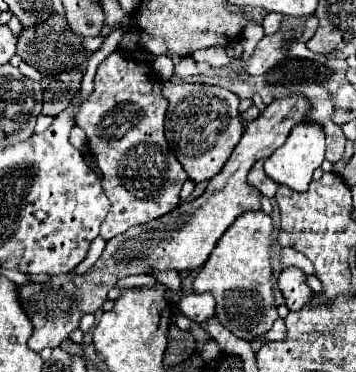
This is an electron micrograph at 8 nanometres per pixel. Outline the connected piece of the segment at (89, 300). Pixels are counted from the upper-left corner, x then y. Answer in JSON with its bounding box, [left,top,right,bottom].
[18,92,310,352]

